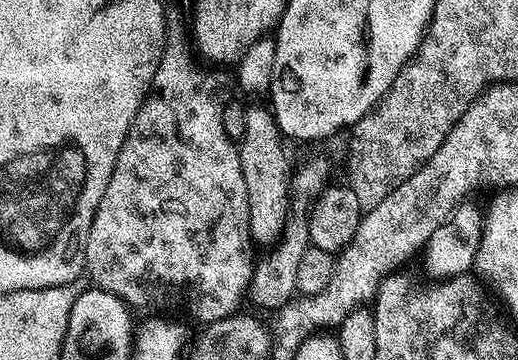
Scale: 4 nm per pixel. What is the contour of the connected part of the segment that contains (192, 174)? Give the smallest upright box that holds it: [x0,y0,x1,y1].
[85,47,254,325]

